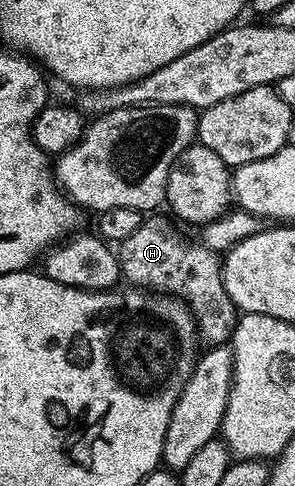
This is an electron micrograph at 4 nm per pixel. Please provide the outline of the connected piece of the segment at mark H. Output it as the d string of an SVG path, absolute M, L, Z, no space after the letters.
M145 218L144 224L138 229L138 233L133 233L131 237L126 237L126 241L119 244L118 254L120 257L120 274L131 286L143 287L147 290L157 292L161 295L171 295L177 299L184 300L188 310L196 319L196 329L201 340L205 339L208 345L224 345L232 338L232 330L236 327L238 309L232 304L230 293L226 293L226 285L222 277L221 252L212 251L199 241L191 243L188 239L179 239L176 231L164 219Z

